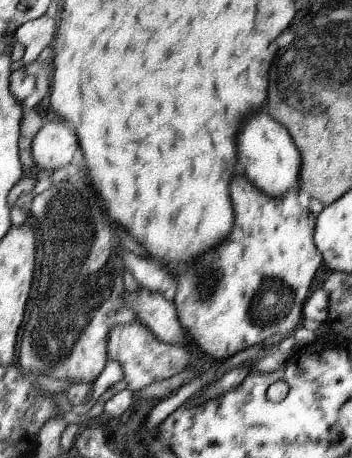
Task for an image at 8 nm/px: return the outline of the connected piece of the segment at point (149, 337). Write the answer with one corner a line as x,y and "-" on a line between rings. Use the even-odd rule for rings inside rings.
133,321
129,325
115,325
107,339
107,361
113,359
121,363
123,379
127,382
127,388
132,392
151,385
155,379
169,379
188,367
189,349
161,343
158,338
153,337
153,334
153,331
149,331
148,327
143,327
139,321

